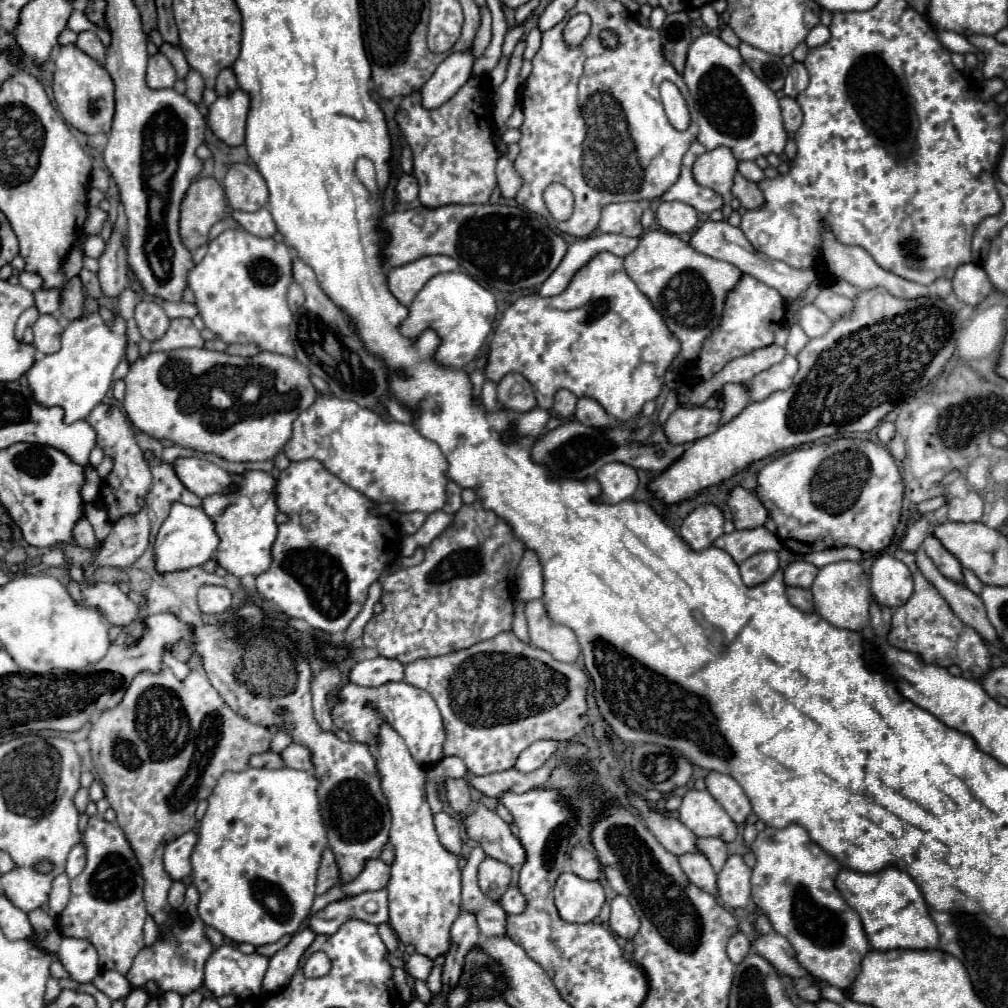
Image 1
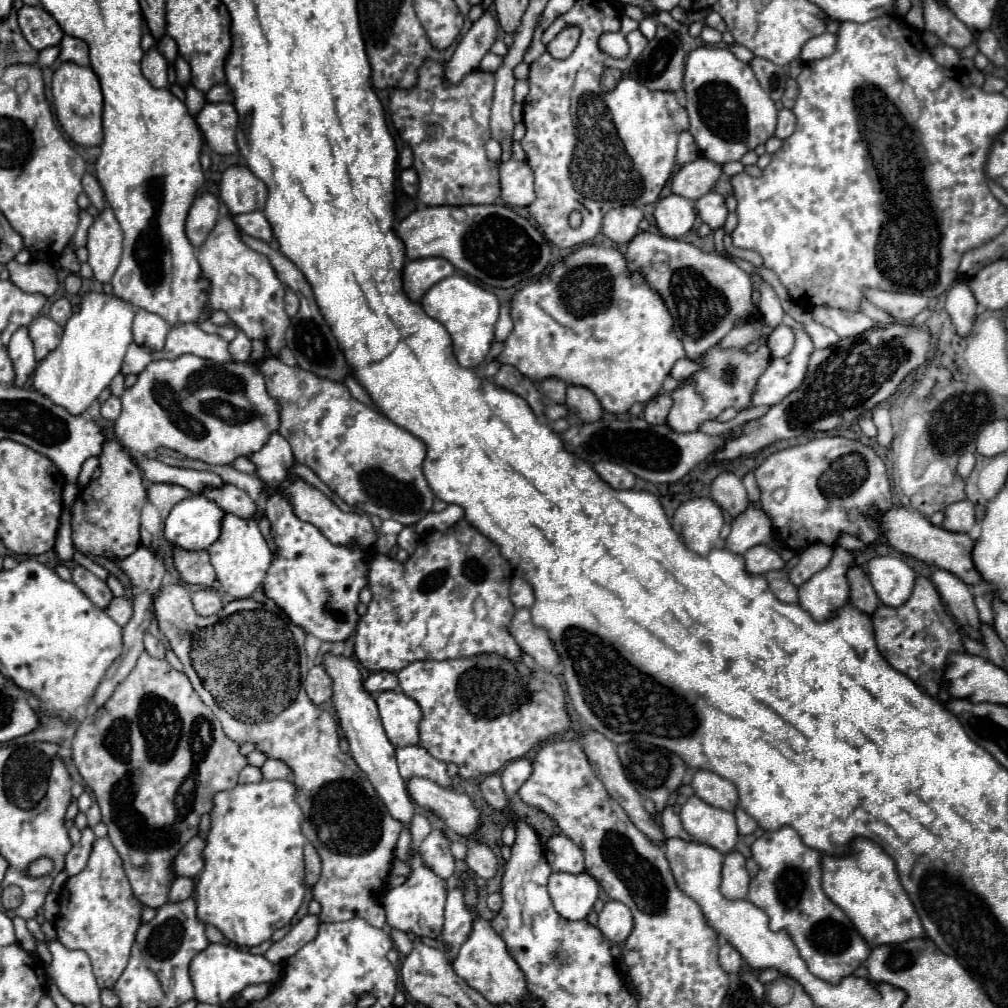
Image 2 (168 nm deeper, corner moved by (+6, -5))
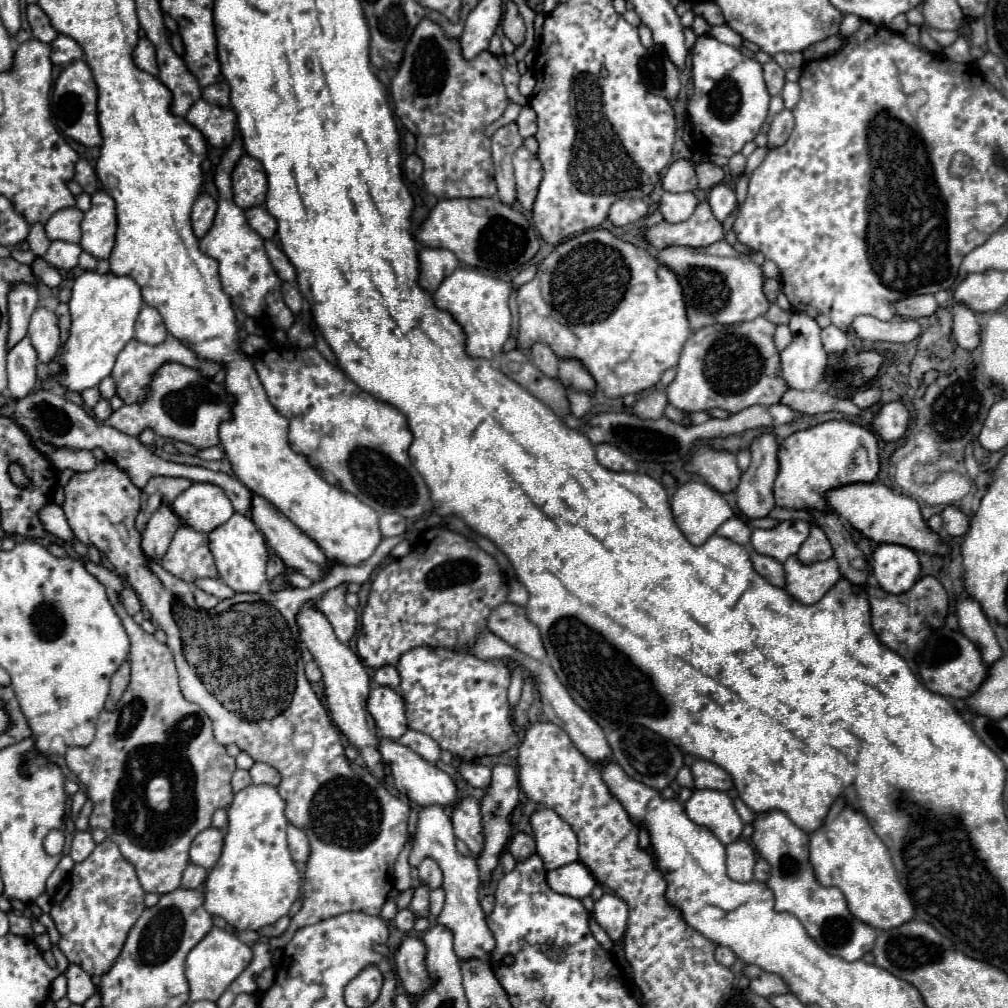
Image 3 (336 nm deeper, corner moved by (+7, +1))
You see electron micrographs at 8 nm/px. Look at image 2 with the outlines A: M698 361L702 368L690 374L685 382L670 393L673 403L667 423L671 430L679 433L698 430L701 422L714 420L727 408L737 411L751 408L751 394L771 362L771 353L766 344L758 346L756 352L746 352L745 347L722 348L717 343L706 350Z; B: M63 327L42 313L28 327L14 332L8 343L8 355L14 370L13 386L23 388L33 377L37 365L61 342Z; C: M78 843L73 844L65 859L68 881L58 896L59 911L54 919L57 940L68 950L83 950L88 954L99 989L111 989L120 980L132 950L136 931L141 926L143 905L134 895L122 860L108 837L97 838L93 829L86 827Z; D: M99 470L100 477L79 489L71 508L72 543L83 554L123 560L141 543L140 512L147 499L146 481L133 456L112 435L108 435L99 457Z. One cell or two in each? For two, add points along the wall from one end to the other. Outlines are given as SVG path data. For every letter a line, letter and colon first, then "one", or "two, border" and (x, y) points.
A: one
B: two, border (27, 327), (26, 329), (33, 345), (34, 357), (38, 362)
C: two, border (97, 838), (93, 842), (83, 868), (78, 873), (68, 877)
D: one

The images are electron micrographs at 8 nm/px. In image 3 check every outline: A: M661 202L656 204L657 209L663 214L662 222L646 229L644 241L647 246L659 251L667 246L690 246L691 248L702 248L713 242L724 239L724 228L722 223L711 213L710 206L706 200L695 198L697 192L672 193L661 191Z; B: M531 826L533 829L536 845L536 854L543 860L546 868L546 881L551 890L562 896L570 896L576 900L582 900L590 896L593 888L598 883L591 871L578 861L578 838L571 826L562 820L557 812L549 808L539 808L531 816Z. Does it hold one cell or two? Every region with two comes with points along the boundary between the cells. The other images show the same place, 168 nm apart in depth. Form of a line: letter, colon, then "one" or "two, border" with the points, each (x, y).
A: two, border (699, 200), (694, 211), (684, 221), (671, 223), (663, 219)
B: two, border (577, 861), (561, 865), (546, 871)

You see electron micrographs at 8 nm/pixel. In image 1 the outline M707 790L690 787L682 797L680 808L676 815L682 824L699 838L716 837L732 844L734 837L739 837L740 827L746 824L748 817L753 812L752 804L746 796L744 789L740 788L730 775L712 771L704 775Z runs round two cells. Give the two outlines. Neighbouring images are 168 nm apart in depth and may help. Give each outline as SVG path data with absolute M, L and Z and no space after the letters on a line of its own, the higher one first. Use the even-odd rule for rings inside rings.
M717 771L706 773L704 778L708 793L720 803L736 826L745 825L753 809L746 792L740 788L740 784L730 775Z
M690 787L682 797L680 808L678 808L676 815L682 824L686 825L690 831L696 834L699 838L716 837L722 841L732 844L734 837L739 837L740 827L732 821L732 818L724 808L708 793L707 790L699 790Z

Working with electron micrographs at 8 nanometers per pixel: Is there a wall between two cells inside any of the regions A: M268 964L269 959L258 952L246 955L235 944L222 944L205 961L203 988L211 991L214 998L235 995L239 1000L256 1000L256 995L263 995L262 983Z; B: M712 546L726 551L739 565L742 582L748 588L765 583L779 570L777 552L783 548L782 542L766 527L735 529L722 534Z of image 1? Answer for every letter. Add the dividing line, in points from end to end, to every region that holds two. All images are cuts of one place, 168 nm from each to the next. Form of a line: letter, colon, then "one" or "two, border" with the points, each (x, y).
A: one
B: two, border (777, 551), (761, 550), (748, 556), (739, 565)

